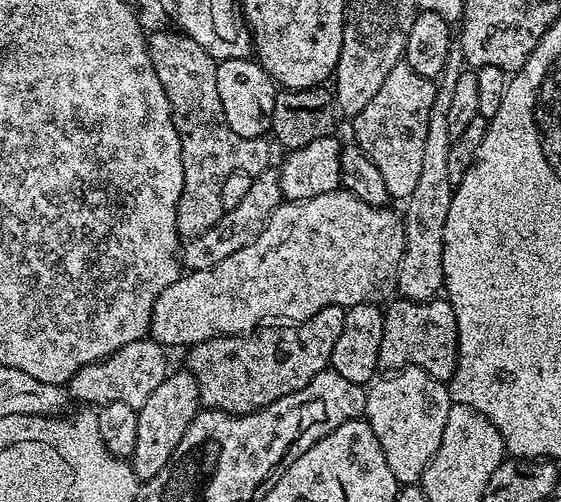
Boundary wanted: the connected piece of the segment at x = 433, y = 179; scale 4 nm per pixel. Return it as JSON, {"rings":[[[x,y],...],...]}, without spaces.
{"rings":[[[453,47],[449,51],[449,59],[445,63],[445,71],[438,78],[435,90],[435,102],[429,111],[429,131],[425,135],[425,156],[421,159],[421,176],[417,178],[417,188],[413,195],[407,198],[405,208],[407,213],[402,214],[403,230],[405,231],[405,251],[401,255],[399,268],[399,284],[397,293],[400,298],[408,301],[434,301],[440,296],[443,289],[443,236],[445,235],[445,215],[449,215],[449,203],[453,199],[455,190],[449,183],[448,160],[449,147],[453,138],[449,135],[449,103],[453,90],[457,87],[457,79],[465,72],[463,51]]]}

